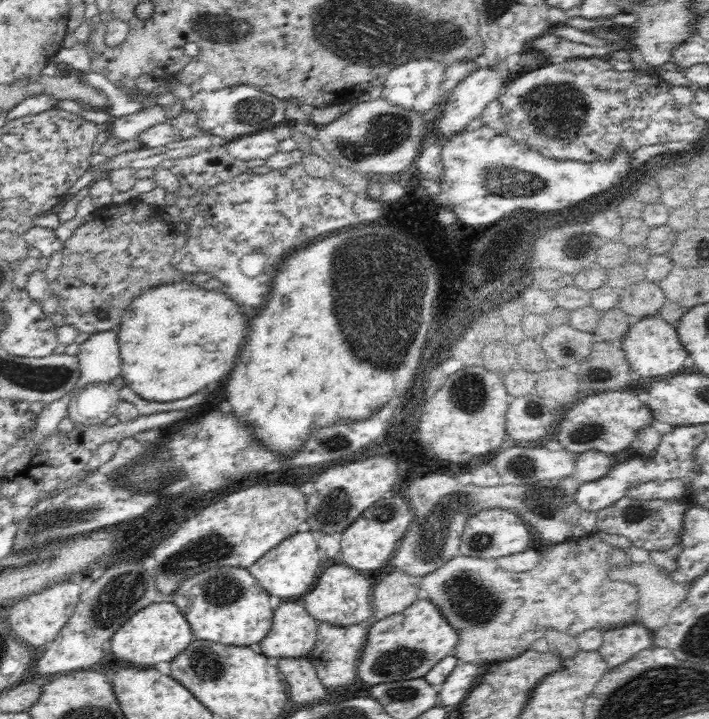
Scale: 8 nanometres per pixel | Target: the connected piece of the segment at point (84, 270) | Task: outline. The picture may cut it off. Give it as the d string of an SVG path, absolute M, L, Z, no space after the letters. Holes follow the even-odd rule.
M133 198L125 204L112 202L110 205L94 208L89 219L73 230L69 239L63 242L63 259L60 260L62 267L59 275L48 286L49 292L60 296L58 312L64 316L66 324L74 326L79 333L89 335L107 331L116 332L132 300L136 300L150 287L172 282L172 280L188 280L188 282L194 280L194 284L208 288L206 274L186 274L172 266L172 256L183 245L185 229L178 223L168 222L164 218L164 207L152 206L141 198ZM102 309L107 309L110 313L106 321L98 319L97 314Z

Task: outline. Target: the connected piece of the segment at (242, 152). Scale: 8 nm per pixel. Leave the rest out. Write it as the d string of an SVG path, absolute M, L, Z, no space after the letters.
M260 130L228 141L224 147L234 157L250 164L263 163L278 152L278 142L271 130Z

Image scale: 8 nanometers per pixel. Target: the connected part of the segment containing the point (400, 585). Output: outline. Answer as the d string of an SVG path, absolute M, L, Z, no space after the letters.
M396 572L384 576L372 591L372 604L375 614L371 622L380 620L392 614L402 612L419 598L419 592L414 587L415 578Z

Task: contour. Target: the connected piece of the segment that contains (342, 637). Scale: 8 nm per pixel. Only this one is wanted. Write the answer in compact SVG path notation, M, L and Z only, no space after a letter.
M318 622L315 643L306 658L314 667L318 680L326 688L329 686L346 687L356 680L357 664L366 644L367 629L368 623L340 626Z

